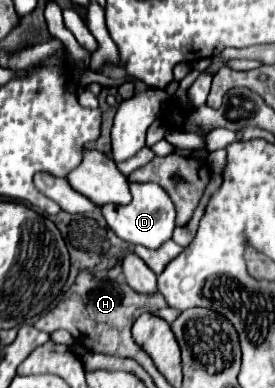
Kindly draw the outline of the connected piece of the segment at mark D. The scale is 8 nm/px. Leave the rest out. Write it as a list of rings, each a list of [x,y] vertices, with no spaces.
[[[130,182],[130,194],[132,200],[130,204],[104,204],[102,206],[102,216],[108,224],[108,228],[112,228],[116,232],[116,236],[120,236],[124,242],[128,244],[142,244],[146,248],[158,248],[162,242],[172,238],[172,230],[174,230],[174,204],[168,198],[168,194],[164,192],[162,186],[158,184],[136,184]]]

